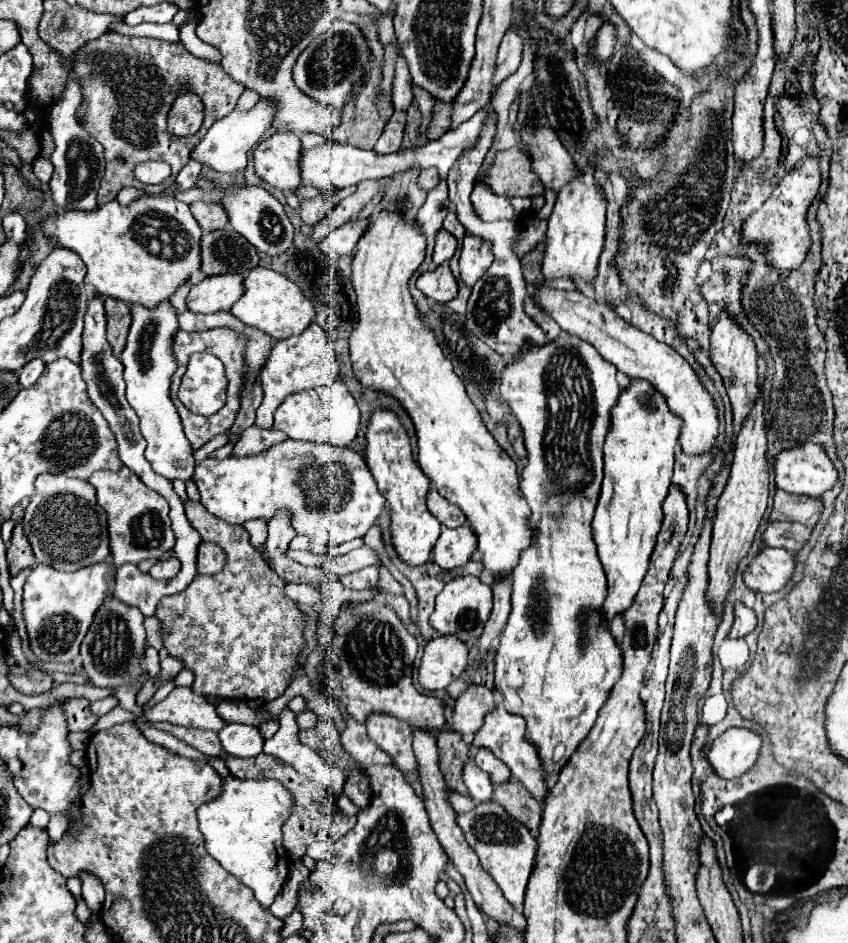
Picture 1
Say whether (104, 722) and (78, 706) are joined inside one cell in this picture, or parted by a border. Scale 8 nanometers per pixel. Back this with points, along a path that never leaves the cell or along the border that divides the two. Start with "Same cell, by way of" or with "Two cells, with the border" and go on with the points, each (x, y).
Two cells, with the border (89, 732), (91, 727), (97, 722), (99, 717)

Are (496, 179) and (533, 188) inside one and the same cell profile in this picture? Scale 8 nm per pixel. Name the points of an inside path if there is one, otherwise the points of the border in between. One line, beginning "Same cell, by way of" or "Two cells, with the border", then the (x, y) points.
Same cell, by way of (518, 181)

